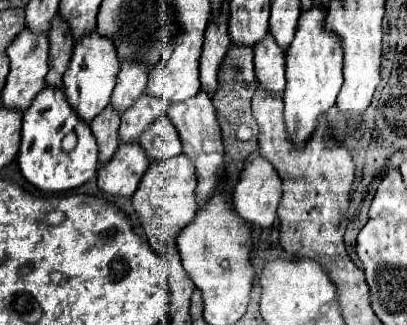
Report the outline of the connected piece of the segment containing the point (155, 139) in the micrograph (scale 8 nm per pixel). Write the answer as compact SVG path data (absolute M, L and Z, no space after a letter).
M168 114L160 116L160 120L156 120L140 136L140 146L144 148L150 162L160 162L162 158L182 154L182 144L180 144L178 132L176 132L172 120L168 120Z

